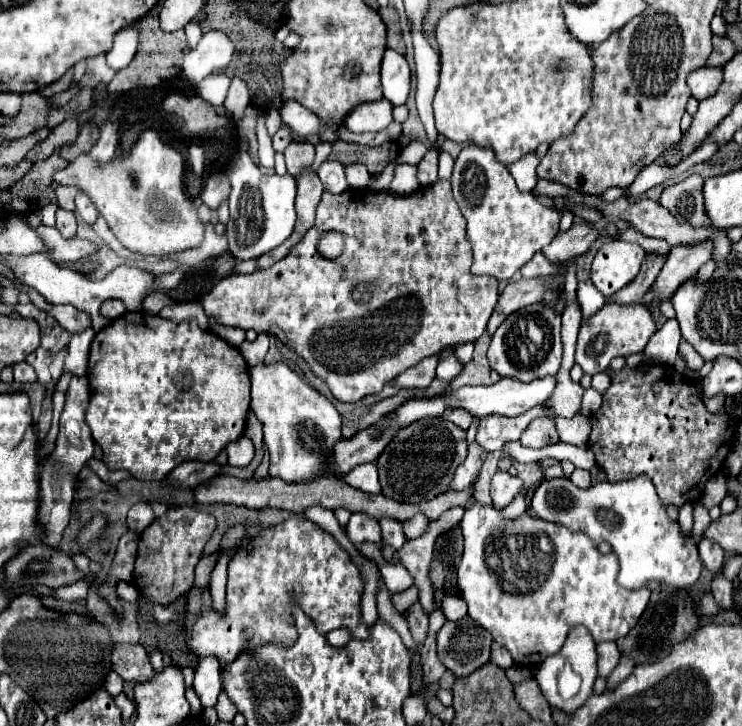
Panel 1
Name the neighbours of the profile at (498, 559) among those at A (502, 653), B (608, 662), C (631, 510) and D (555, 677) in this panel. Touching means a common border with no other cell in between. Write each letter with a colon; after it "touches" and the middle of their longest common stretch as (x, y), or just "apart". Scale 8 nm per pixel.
A: touches (505, 648)
B: touches (606, 641)
C: touches (567, 528)
D: touches (565, 640)

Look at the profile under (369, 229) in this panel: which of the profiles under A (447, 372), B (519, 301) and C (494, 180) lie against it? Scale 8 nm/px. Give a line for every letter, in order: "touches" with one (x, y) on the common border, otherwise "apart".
A: touches (445, 349)
B: touches (493, 309)
C: touches (467, 239)

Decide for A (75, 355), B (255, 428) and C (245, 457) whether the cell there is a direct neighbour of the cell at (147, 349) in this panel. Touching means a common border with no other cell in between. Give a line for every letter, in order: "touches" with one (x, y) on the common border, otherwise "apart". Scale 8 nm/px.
A: touches (89, 353)
B: touches (245, 424)
C: touches (234, 441)

